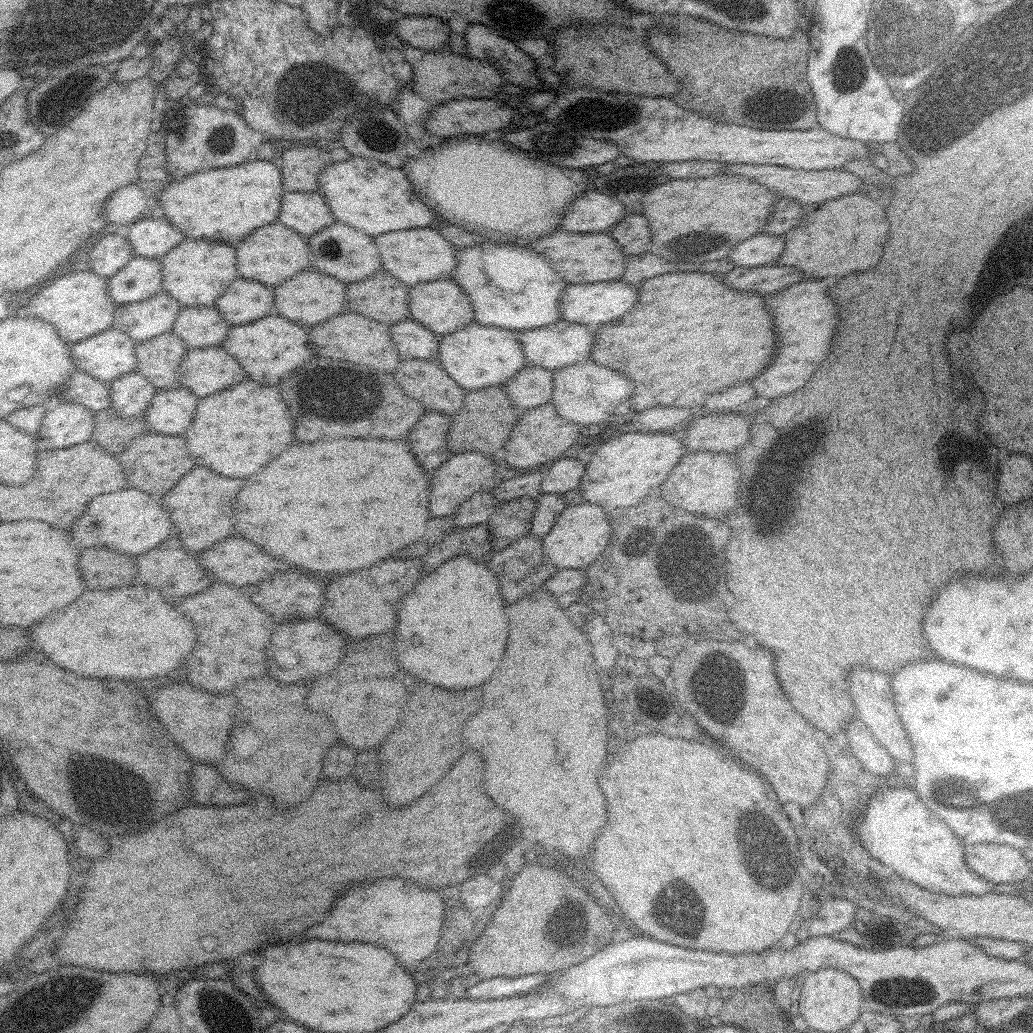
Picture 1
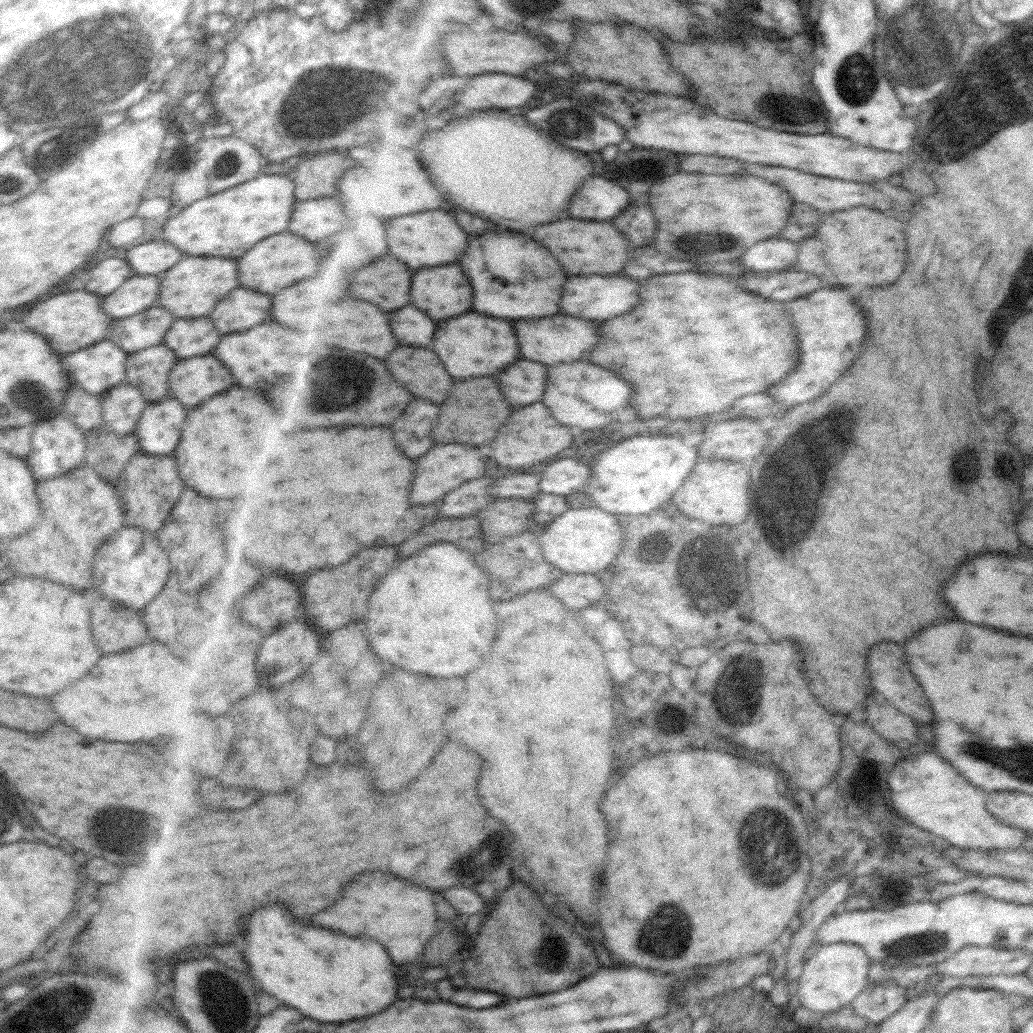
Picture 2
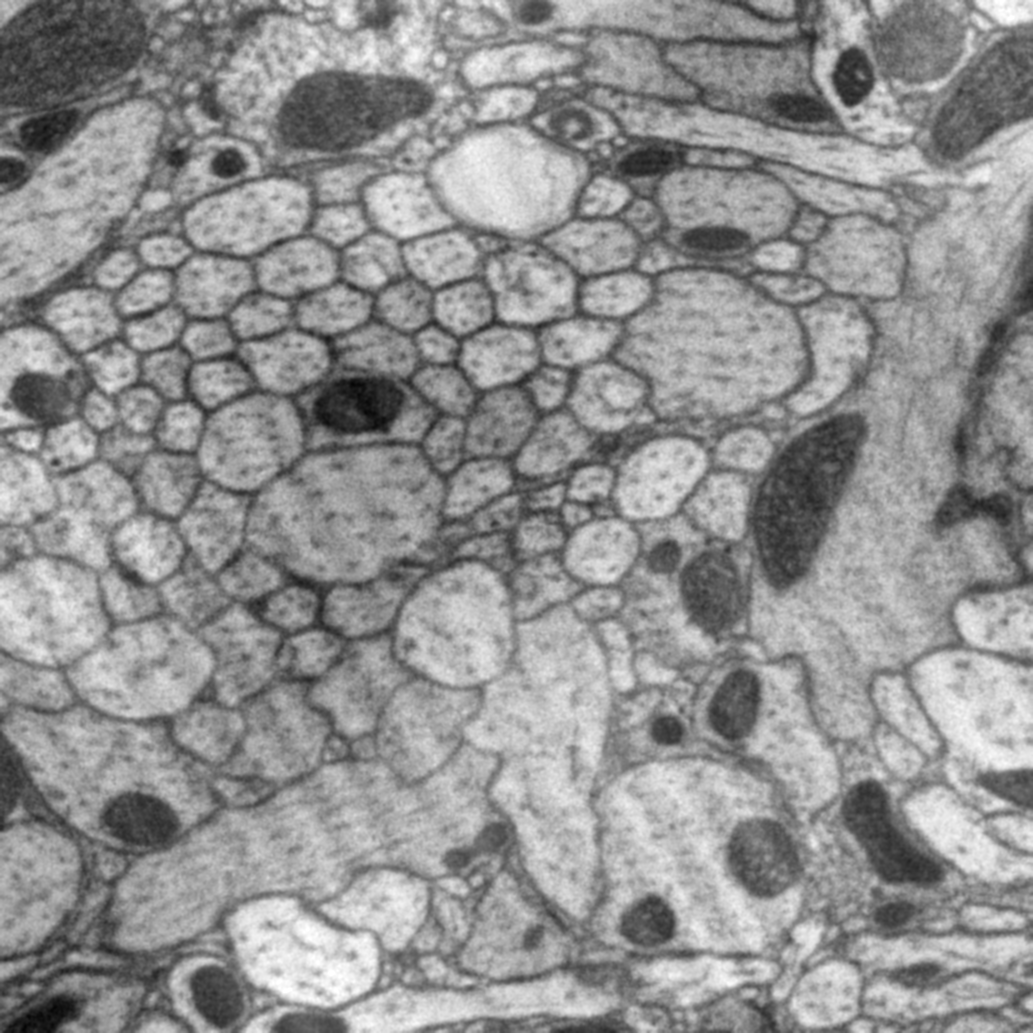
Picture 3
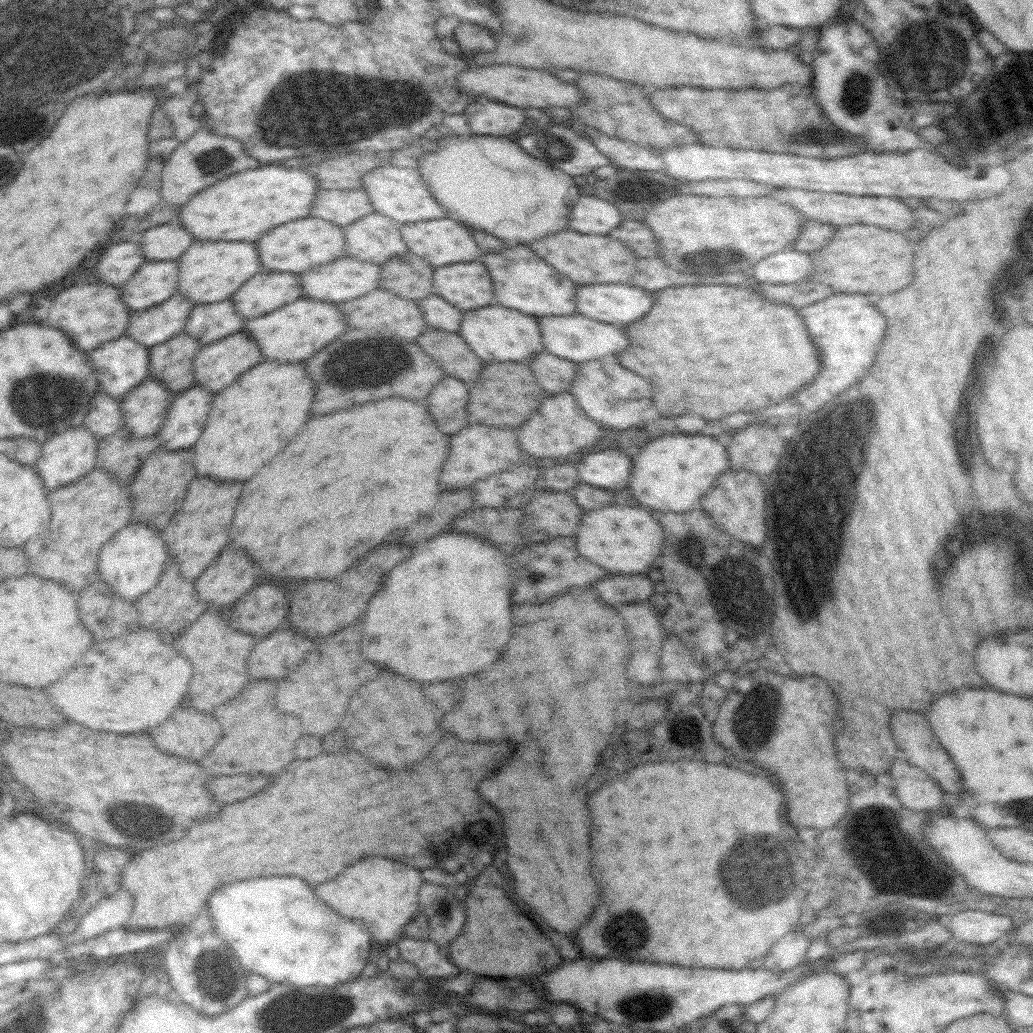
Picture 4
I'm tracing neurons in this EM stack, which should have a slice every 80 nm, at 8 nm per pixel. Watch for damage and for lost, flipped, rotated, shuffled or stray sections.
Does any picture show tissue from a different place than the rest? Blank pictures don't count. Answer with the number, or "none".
none

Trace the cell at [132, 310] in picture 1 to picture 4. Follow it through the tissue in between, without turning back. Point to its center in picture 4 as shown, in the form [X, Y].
[167, 319]

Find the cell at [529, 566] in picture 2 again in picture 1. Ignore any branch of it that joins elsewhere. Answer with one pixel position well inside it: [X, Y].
[522, 568]

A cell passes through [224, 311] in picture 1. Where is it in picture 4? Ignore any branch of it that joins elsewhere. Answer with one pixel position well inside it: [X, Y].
[266, 292]

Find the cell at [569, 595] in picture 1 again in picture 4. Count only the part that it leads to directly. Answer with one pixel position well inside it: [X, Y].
[620, 589]

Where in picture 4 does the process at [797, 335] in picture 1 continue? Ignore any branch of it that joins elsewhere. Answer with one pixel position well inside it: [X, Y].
[850, 330]

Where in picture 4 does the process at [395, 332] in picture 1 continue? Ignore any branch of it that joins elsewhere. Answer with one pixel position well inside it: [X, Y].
[439, 313]

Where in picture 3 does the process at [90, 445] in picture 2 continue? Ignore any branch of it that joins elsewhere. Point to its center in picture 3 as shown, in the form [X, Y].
[118, 446]

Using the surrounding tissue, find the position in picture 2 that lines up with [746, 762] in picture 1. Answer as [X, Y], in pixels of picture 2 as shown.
[754, 758]

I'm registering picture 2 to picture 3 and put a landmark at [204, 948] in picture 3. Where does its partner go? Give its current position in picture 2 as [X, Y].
[206, 948]

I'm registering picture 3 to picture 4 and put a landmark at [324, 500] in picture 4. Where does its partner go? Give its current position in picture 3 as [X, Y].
[343, 522]

